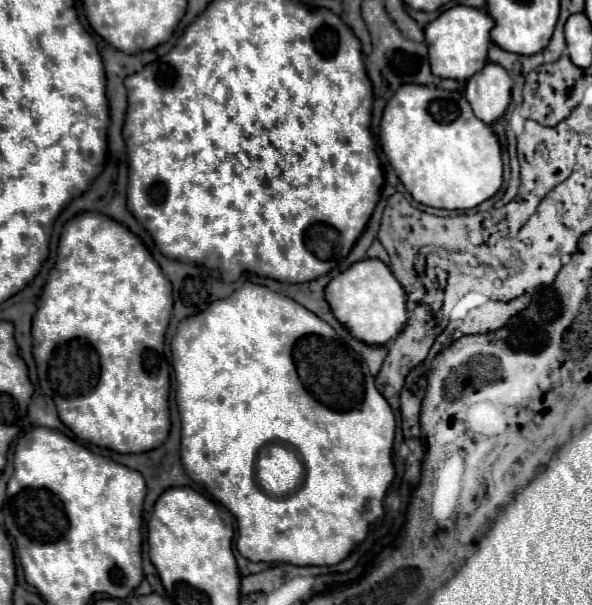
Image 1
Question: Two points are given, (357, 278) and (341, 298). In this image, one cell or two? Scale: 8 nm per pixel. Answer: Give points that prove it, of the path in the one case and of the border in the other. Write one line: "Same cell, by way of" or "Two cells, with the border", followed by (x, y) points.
Same cell, by way of (345, 280)

